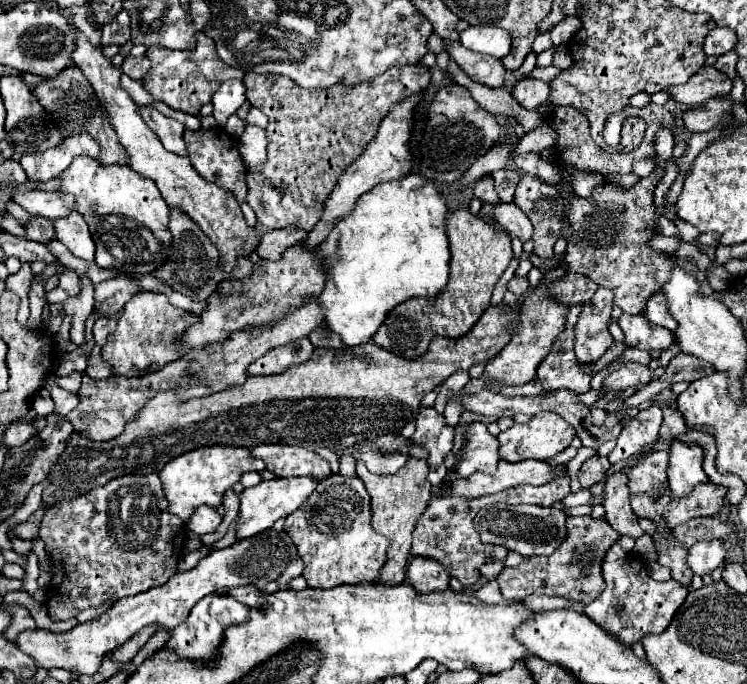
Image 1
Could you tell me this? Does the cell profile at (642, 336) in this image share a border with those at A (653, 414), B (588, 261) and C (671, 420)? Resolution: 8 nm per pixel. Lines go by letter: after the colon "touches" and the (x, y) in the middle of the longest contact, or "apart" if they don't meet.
A: apart
B: touches (633, 314)
C: apart

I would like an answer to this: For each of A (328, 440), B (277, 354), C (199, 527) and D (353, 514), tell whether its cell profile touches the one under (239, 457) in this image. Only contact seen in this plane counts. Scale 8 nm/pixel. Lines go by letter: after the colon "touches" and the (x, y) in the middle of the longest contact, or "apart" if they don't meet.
A: touches (204, 447)
B: apart
C: touches (197, 507)
D: apart

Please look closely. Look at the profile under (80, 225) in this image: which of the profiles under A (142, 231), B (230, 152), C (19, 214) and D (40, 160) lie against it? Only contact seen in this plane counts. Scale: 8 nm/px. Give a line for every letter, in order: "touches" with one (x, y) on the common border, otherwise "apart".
A: touches (89, 232)
B: apart
C: apart
D: apart

